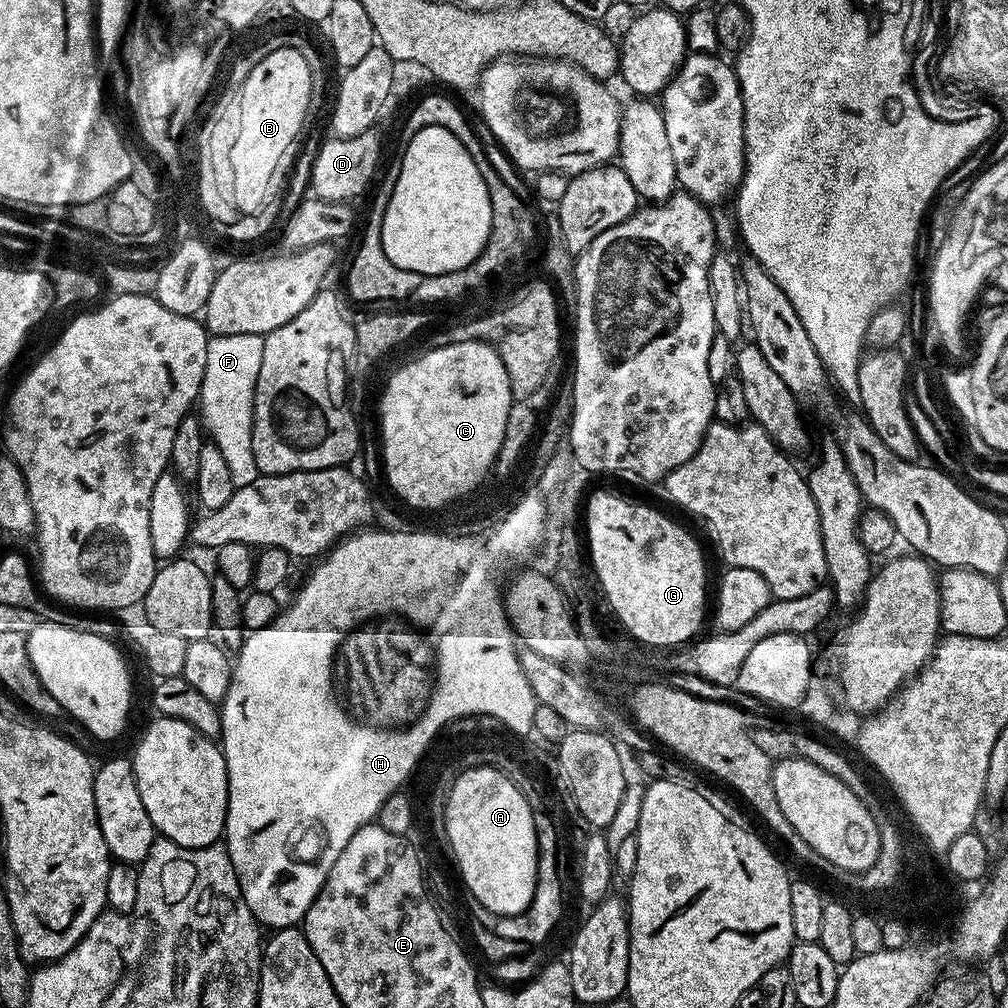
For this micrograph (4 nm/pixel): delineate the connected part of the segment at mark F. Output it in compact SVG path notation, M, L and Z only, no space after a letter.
M226 334L212 336L206 346L206 374L202 378L198 415L204 425L207 439L218 451L230 469L230 478L234 478L234 486L240 488L261 475L254 462L254 446L252 445L252 411L254 410L254 394L258 370L262 370L262 346L264 337L258 334Z

